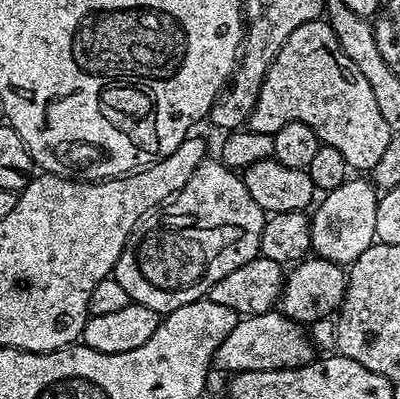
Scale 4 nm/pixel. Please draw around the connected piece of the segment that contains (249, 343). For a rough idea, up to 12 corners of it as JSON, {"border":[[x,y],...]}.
{"border":[[273,309],[237,318],[215,370],[284,371],[314,358],[312,336]]}

